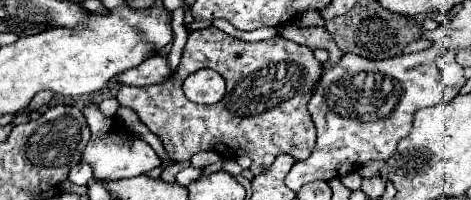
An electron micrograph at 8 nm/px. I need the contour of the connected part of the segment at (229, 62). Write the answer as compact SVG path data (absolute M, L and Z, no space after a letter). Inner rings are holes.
M210 25L206 29L198 29L188 35L188 43L184 47L180 65L176 73L168 77L168 81L150 87L122 85L116 99L122 107L130 107L132 111L136 111L140 121L160 137L170 159L186 161L200 151L216 151L218 155L222 155L222 159L236 159L240 155L248 155L252 159L252 173L260 175L276 159L278 153L288 153L296 161L302 161L304 157L308 157L308 153L312 153L316 141L316 127L312 125L306 105L314 93L314 85L320 79L320 75L322 75L322 63L316 61L312 49L306 45L288 41L282 35L258 43L244 43L220 31L218 27ZM202 67L214 69L224 77L226 95L220 103L196 105L184 97L182 93L184 79Z

